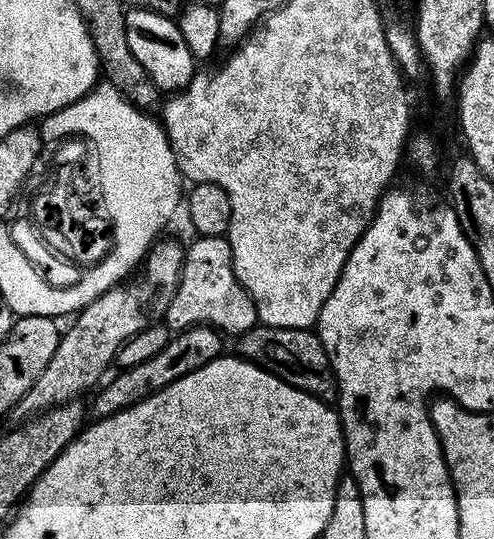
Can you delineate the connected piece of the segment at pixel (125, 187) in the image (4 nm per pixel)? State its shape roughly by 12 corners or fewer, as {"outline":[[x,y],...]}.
{"outline":[[112,84],[39,121],[83,138],[122,214],[112,261],[132,268],[181,207],[161,121]]}

